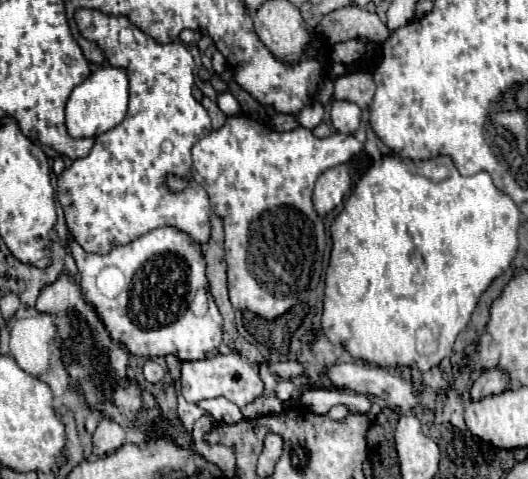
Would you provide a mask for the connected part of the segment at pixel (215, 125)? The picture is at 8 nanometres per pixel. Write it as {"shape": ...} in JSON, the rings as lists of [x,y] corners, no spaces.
{"shape":[[[202,98],[202,106],[208,110],[208,116],[212,120],[212,130],[220,130],[226,122],[226,114],[222,110],[218,110],[216,102],[212,102],[210,98]]]}

